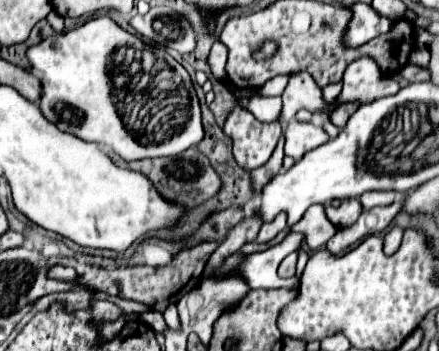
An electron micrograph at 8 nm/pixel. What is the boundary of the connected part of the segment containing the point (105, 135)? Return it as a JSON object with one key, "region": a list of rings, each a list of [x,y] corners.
{"region":[[[98,16],[88,20],[86,24],[70,30],[70,32],[62,32],[62,34],[54,34],[46,40],[42,40],[38,46],[28,48],[28,60],[32,64],[32,68],[36,68],[42,74],[42,100],[40,100],[40,108],[42,114],[56,124],[62,132],[70,132],[86,142],[96,142],[96,144],[104,144],[110,146],[116,154],[120,154],[124,160],[144,160],[144,158],[172,158],[182,154],[184,150],[200,144],[200,140],[204,138],[204,128],[202,128],[202,118],[172,118],[170,126],[162,126],[162,140],[152,140],[148,144],[142,144],[138,138],[134,138],[134,134],[126,128],[118,108],[116,108],[116,100],[114,100],[114,82],[110,76],[110,66],[114,64],[112,54],[120,48],[134,48],[134,50],[142,50],[144,42],[134,36],[128,34],[126,30],[122,30],[110,16]]]}

